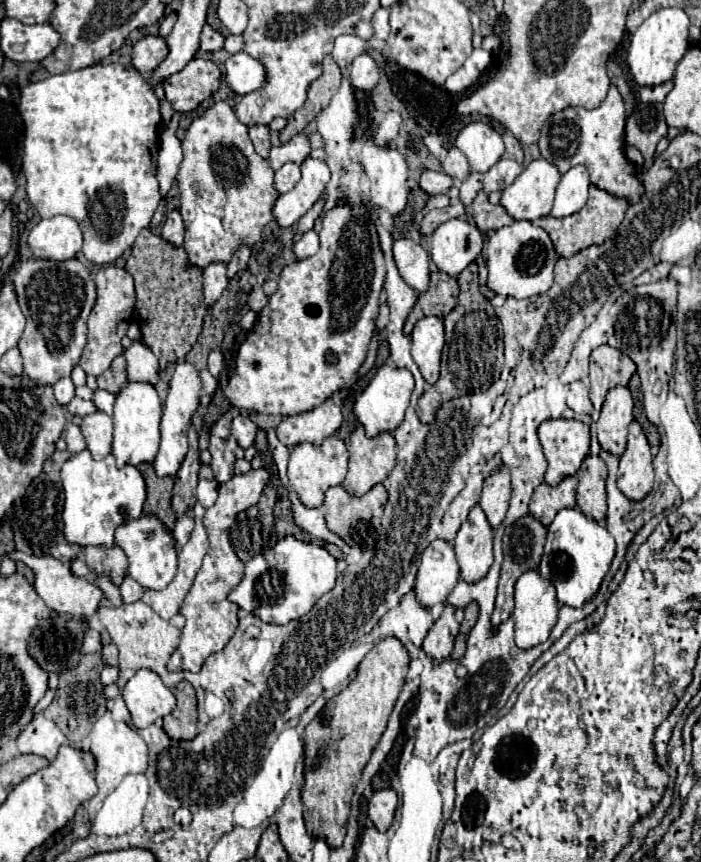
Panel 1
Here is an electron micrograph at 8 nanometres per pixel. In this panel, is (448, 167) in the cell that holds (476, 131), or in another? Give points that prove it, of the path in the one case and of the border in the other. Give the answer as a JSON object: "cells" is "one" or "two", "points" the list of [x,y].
{"cells":"two","points":[[455,146],[468,158],[468,163],[470,164],[471,172]]}

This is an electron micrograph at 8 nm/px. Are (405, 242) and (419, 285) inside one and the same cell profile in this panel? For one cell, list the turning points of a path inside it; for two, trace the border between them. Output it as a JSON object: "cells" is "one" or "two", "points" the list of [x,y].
{"cells":"one","points":[[404,270]]}

